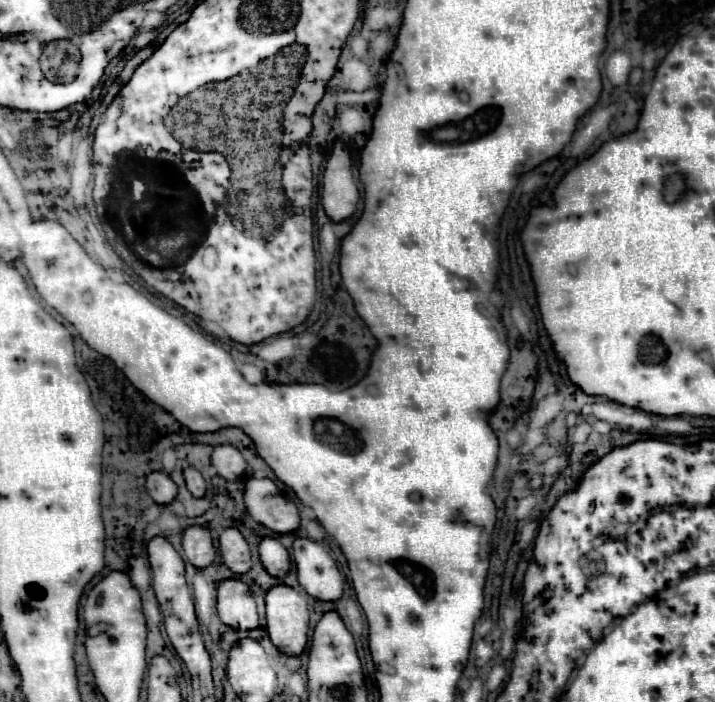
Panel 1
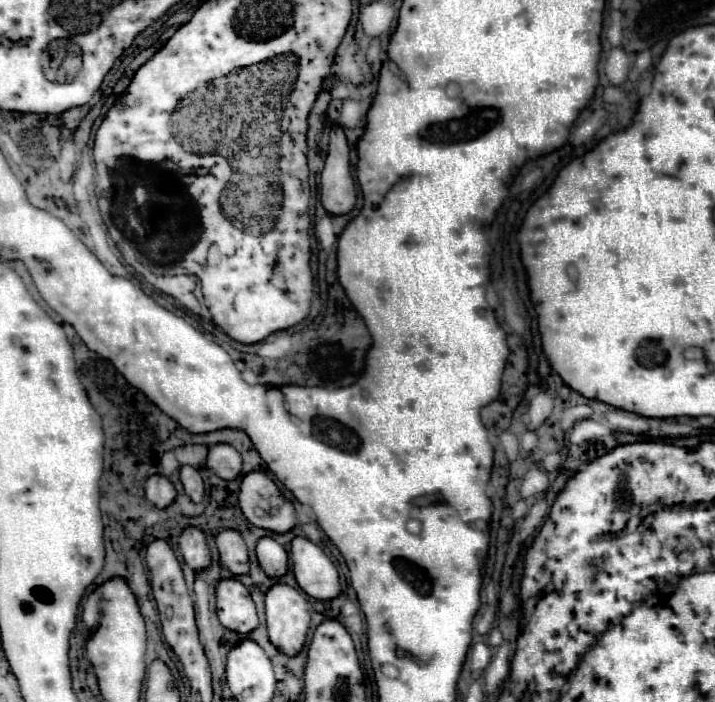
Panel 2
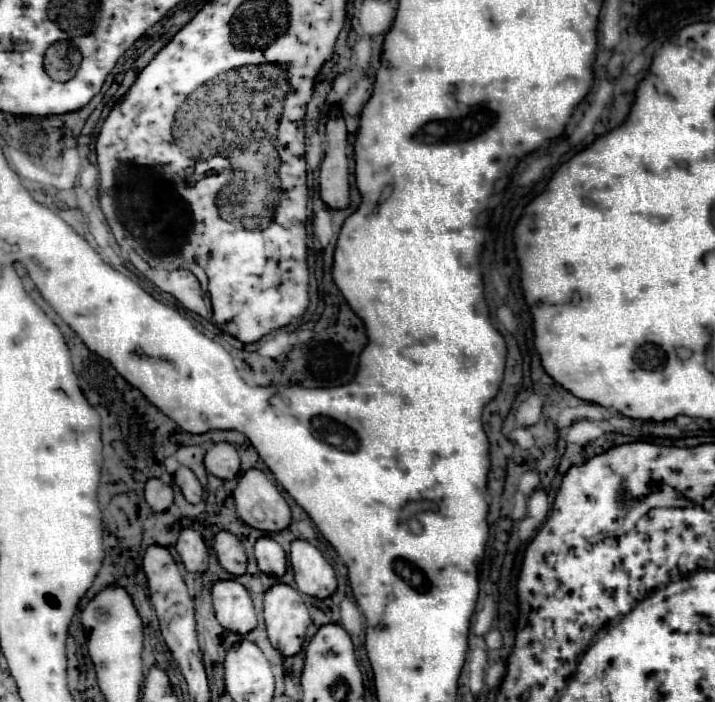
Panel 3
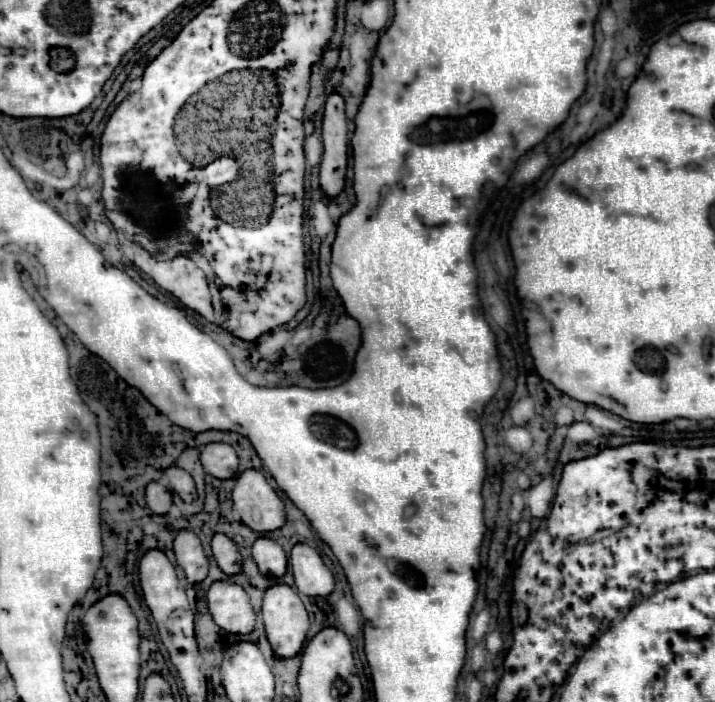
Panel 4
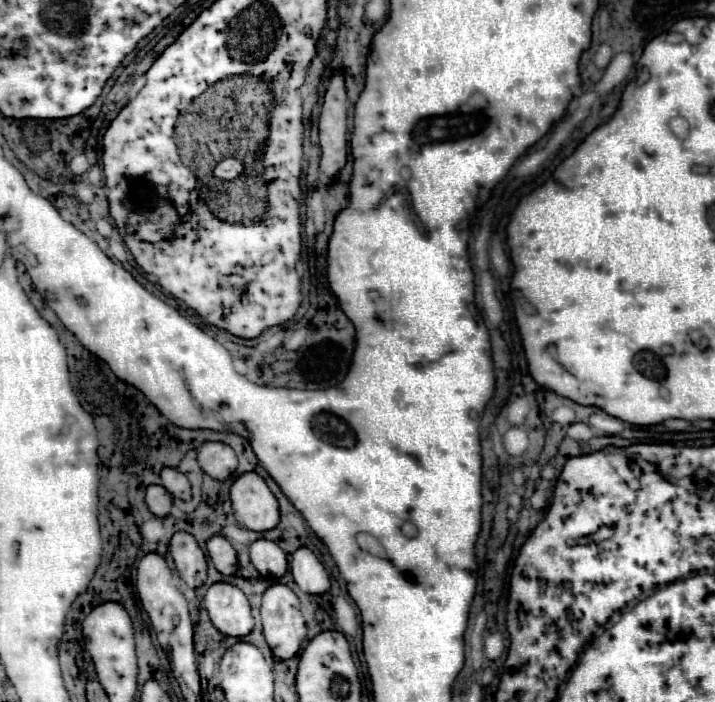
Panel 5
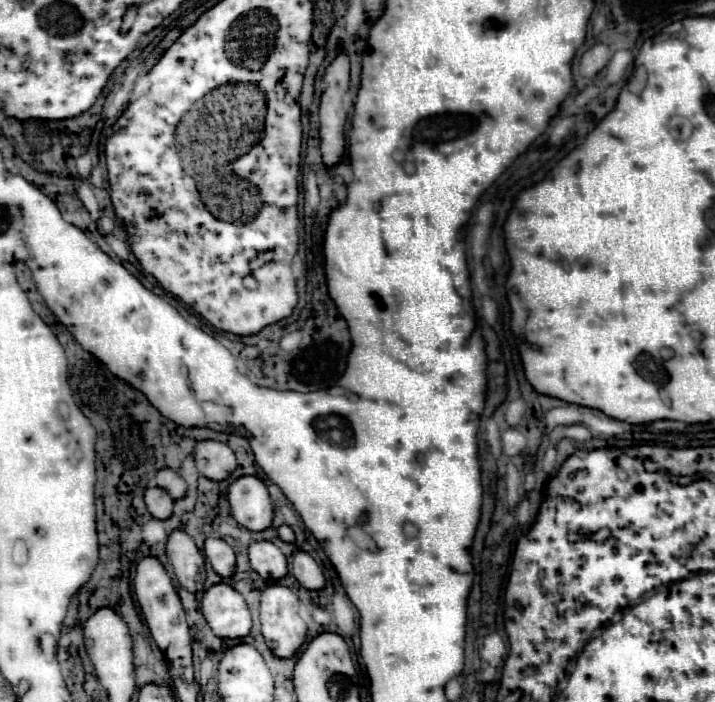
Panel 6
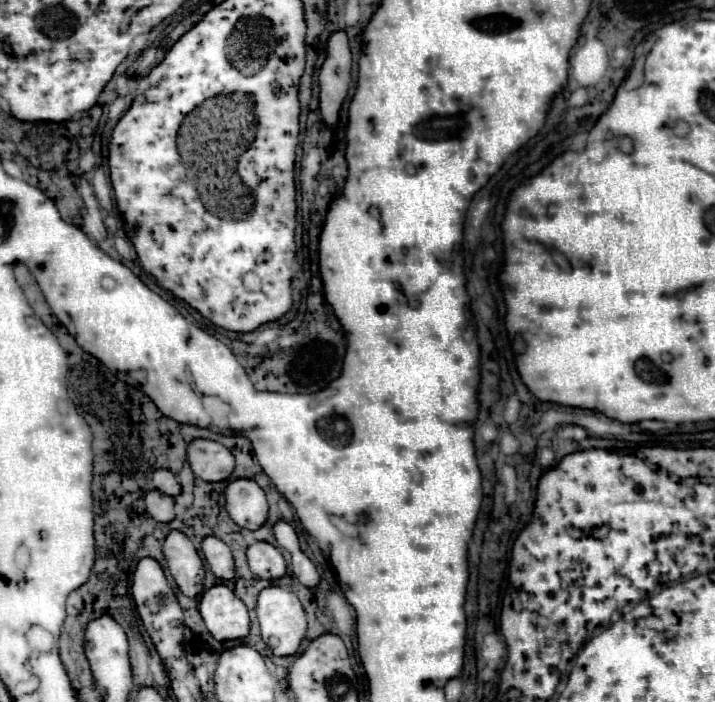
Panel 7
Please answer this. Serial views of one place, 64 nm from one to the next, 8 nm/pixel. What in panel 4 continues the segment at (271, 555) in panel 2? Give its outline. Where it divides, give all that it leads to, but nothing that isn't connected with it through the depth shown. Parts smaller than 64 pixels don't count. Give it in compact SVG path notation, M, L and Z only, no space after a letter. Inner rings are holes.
M258 538L252 546L252 558L256 560L258 568L266 576L280 578L286 572L288 560L284 550L270 538Z

